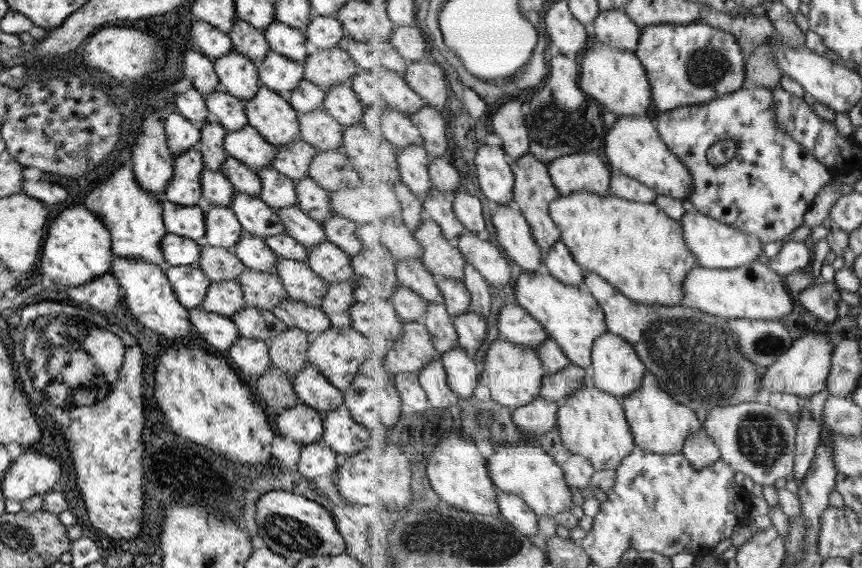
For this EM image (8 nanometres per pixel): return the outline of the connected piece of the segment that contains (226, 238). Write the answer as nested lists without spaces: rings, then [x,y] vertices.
[[[202,202],[200,205],[203,208],[203,222],[205,225],[201,242],[205,245],[231,251],[243,230],[230,207],[220,207],[207,202]]]

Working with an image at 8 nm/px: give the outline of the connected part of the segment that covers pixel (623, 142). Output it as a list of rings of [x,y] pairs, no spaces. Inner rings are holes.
[[[646,115],[618,117],[606,132],[603,150],[611,167],[640,180],[649,188],[654,188],[659,195],[688,200],[694,185],[694,175],[667,143],[663,142],[658,126]]]

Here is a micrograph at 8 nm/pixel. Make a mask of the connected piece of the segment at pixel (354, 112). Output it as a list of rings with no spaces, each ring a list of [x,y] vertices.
[[[348,84],[330,86],[324,93],[321,110],[343,128],[360,124],[363,106]]]

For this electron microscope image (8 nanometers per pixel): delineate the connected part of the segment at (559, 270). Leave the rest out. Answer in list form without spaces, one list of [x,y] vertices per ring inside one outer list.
[[[559,241],[543,253],[544,264],[554,278],[569,286],[583,286],[586,281],[586,272],[575,260],[574,254],[566,243]]]

